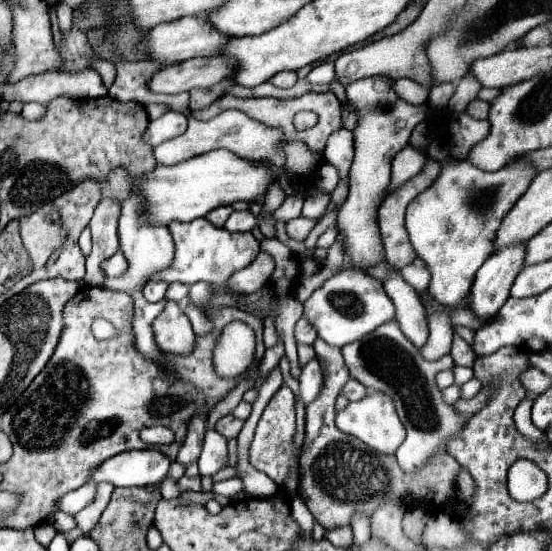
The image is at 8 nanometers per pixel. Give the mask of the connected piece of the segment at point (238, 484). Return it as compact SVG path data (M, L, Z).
M238 479L220 481L220 483L214 483L212 491L220 493L220 495L226 495L226 497L234 497L236 493L242 493L242 481L238 481Z

